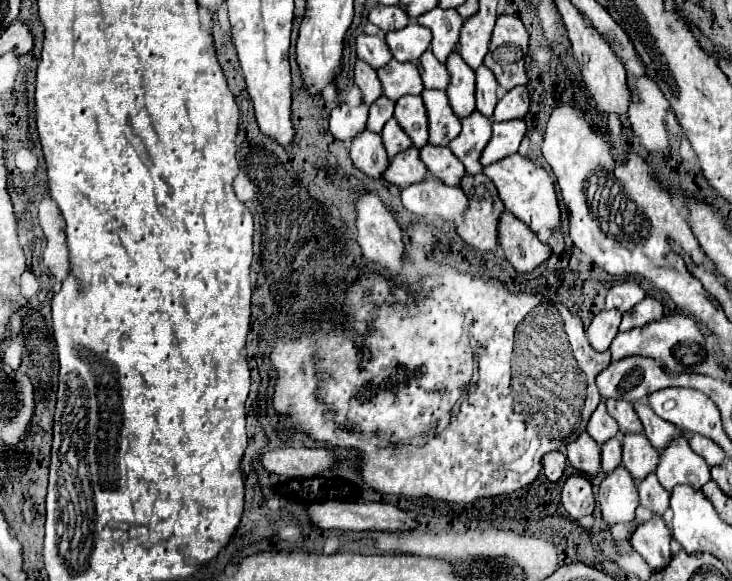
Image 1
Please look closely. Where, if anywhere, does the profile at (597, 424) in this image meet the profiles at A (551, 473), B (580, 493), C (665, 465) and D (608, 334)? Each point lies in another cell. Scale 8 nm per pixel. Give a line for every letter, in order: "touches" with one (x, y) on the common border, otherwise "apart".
A: apart
B: apart
C: apart
D: apart

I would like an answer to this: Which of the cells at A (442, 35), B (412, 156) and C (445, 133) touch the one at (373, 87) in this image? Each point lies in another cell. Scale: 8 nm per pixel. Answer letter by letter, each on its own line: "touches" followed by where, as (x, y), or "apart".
A: apart
B: apart
C: apart

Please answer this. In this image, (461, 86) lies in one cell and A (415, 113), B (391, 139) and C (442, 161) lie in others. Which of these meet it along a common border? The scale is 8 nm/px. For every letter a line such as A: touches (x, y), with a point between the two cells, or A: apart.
A: apart
B: apart
C: apart

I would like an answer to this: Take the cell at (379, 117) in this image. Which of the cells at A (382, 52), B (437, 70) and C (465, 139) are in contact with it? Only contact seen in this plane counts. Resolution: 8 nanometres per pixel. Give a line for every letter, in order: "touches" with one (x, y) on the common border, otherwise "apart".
A: apart
B: apart
C: apart

